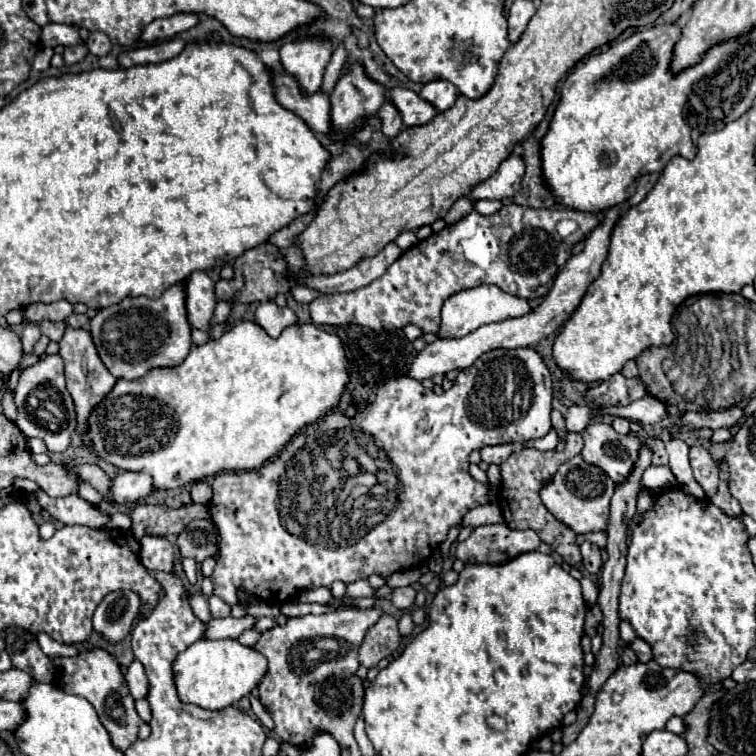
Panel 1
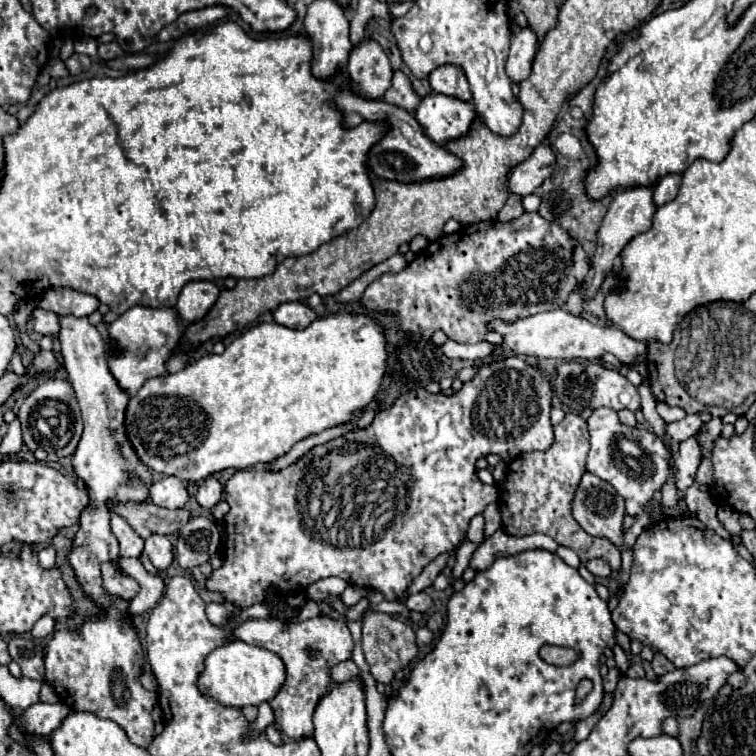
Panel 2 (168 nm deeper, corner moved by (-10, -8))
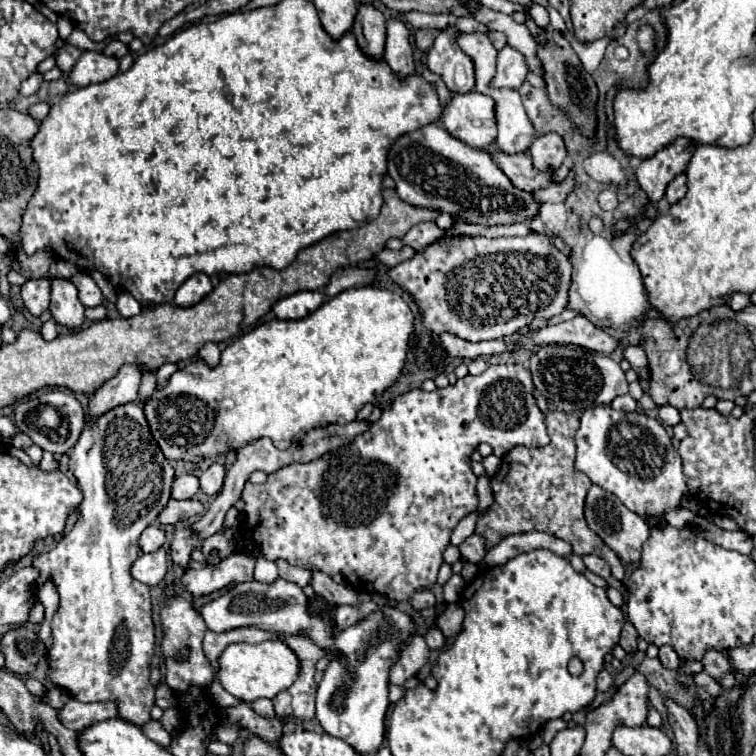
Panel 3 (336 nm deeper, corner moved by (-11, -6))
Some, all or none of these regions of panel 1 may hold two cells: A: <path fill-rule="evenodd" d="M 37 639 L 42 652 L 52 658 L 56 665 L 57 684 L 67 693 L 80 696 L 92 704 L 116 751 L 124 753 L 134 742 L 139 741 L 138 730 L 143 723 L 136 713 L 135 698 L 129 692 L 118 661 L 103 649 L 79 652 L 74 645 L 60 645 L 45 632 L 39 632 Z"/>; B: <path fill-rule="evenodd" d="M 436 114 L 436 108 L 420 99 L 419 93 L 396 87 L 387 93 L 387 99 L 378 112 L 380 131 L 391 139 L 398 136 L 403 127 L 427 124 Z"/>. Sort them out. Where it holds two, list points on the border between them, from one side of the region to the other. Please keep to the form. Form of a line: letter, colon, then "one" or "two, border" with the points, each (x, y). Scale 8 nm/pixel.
A: two, border (80, 653), (75, 656), (52, 658)
B: two, border (386, 99), (400, 114), (403, 126)

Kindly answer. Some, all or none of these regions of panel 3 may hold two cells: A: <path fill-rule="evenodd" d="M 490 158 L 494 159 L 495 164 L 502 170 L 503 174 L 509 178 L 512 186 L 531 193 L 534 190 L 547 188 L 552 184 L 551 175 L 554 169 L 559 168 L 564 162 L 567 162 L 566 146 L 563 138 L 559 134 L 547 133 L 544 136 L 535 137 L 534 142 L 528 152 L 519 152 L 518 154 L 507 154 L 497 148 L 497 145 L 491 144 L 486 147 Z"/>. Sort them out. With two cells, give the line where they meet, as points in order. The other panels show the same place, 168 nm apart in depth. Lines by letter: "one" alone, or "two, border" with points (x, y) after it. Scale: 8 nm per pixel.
A: two, border (528, 152), (532, 164), (537, 169), (541, 171), (549, 168), (553, 169)

